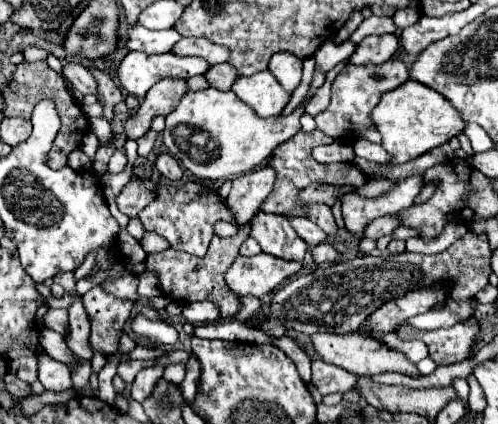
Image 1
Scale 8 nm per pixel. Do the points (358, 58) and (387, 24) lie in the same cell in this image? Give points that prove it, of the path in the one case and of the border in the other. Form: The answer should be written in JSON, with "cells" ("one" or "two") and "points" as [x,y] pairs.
{"cells":"two","points":[[356,45],[359,45],[361,42],[363,42],[365,38],[374,35],[383,35],[388,33],[399,34]]}

